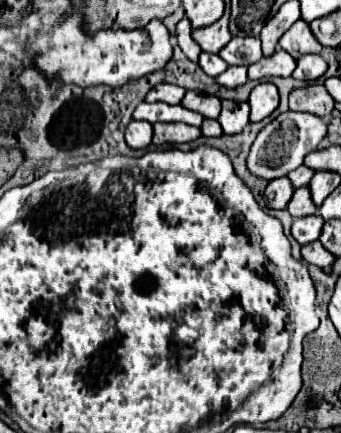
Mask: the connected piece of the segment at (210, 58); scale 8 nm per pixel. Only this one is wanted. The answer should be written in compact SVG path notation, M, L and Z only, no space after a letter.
M202 53L198 65L200 65L202 71L204 71L206 75L210 75L210 77L218 77L218 75L224 73L226 67L228 67L226 61L222 61L218 55L212 55L212 53Z

